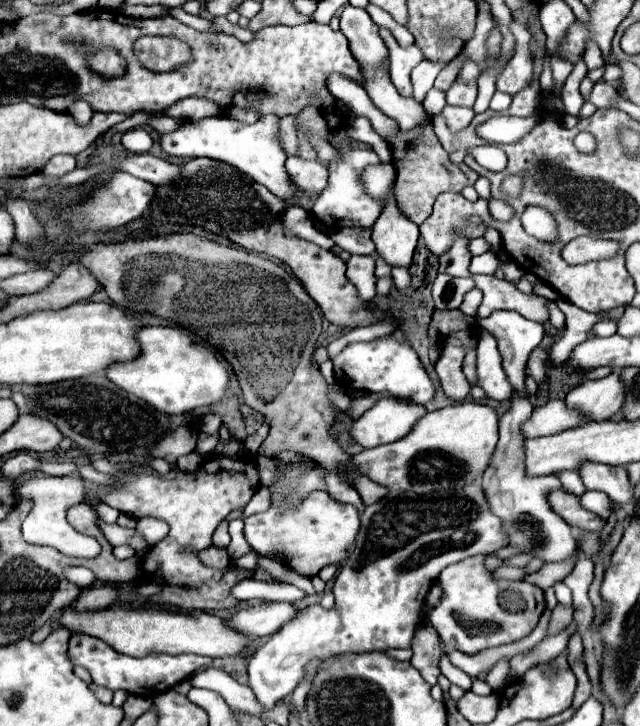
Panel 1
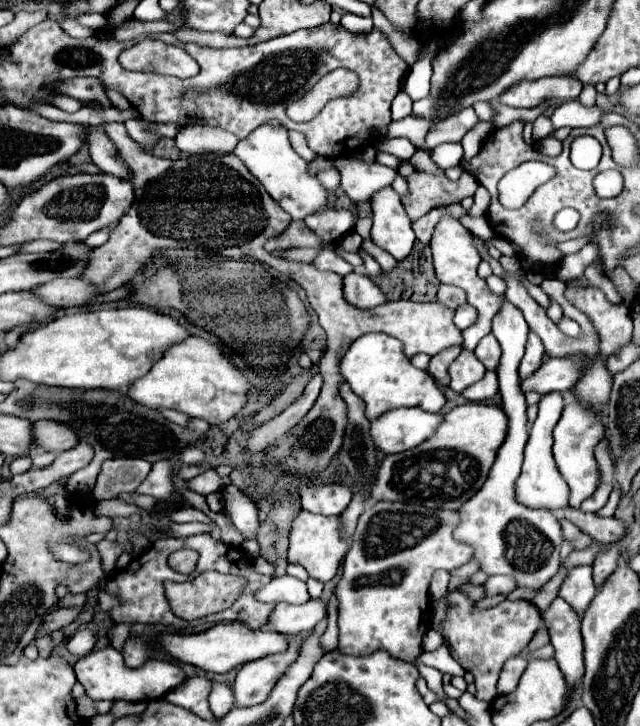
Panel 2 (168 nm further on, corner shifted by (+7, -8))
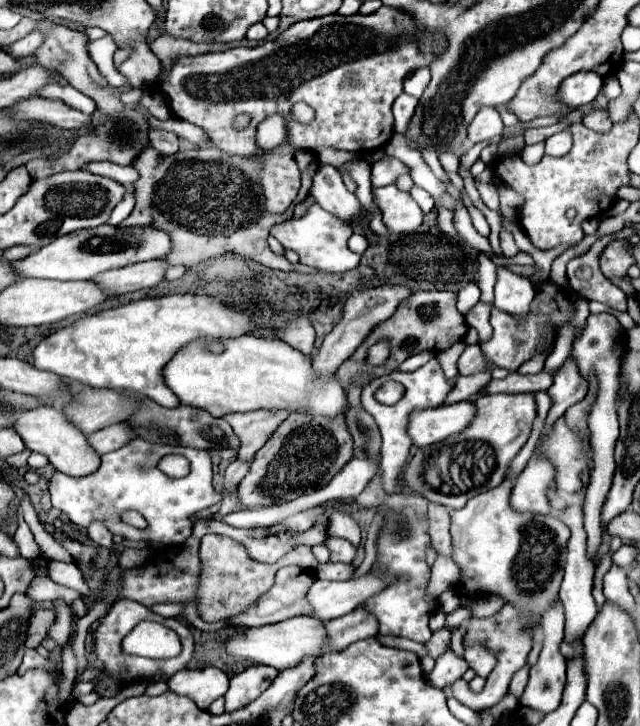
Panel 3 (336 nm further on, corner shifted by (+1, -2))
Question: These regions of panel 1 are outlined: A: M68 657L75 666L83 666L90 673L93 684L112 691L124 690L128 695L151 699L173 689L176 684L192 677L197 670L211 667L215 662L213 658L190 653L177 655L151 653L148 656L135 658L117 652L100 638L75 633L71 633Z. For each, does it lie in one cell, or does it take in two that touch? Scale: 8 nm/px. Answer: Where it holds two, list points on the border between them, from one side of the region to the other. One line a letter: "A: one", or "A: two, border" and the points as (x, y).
A: one

